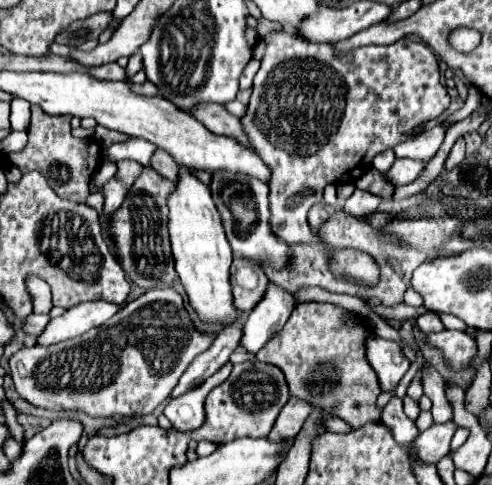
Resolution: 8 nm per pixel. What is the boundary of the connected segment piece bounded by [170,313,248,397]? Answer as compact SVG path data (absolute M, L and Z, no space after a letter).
M240 313L236 323L222 329L222 333L212 341L212 345L202 353L198 355L192 365L182 373L178 385L172 389L170 397L180 397L184 395L186 391L198 387L200 383L204 383L210 375L214 375L222 365L228 363L228 357L230 353L238 347L240 343L240 337L242 337L242 325L246 321L248 313Z

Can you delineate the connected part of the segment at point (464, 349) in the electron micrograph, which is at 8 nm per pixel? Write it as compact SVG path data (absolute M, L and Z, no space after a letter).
M444 329L442 333L430 333L424 335L426 341L434 347L438 347L452 363L452 367L458 371L462 367L470 367L474 355L476 355L476 341L470 339L464 331L448 331Z

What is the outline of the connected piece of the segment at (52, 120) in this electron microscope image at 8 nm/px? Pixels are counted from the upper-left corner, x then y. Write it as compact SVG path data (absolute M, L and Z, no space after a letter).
M34 105L26 147L18 153L8 153L4 159L6 163L18 167L22 173L40 171L58 197L84 203L86 197L90 195L88 193L90 177L98 169L102 155L100 155L100 145L94 139L76 139L70 135L70 119L72 117L68 115L60 115L60 117L46 115L40 107Z

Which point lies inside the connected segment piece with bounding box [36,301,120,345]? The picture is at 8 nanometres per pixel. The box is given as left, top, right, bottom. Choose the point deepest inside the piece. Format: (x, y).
(81, 318)

